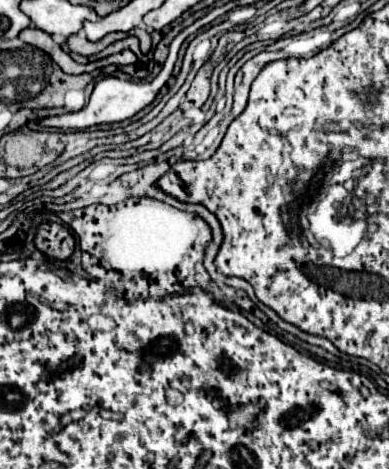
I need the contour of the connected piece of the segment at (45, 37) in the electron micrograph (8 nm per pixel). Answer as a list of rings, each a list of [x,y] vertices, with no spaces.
[[[24,28],[18,36],[22,42],[28,42],[40,50],[44,50],[66,74],[82,74],[82,72],[92,72],[94,64],[78,64],[70,58],[70,54],[66,54],[54,40],[50,34],[38,30],[38,28]]]

